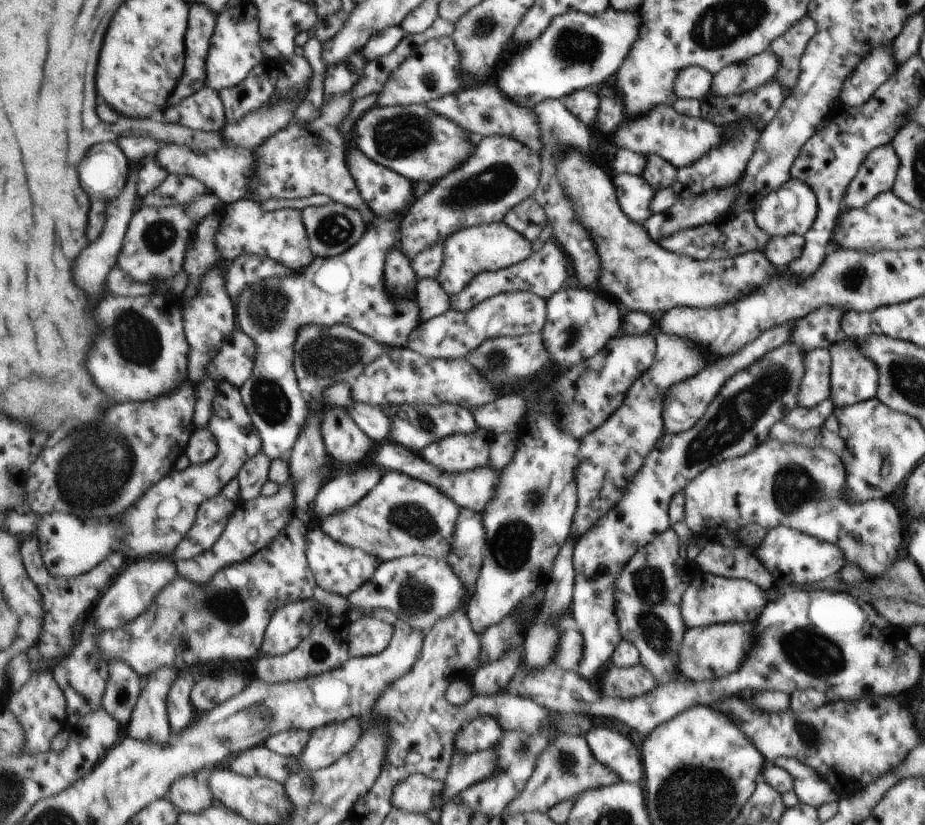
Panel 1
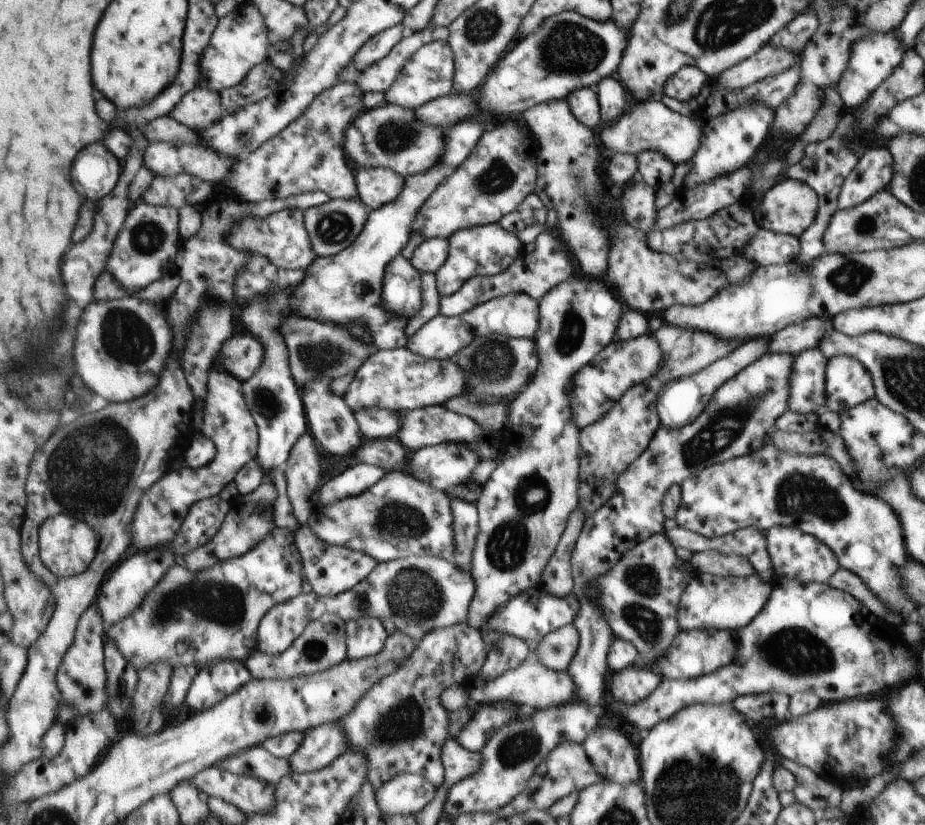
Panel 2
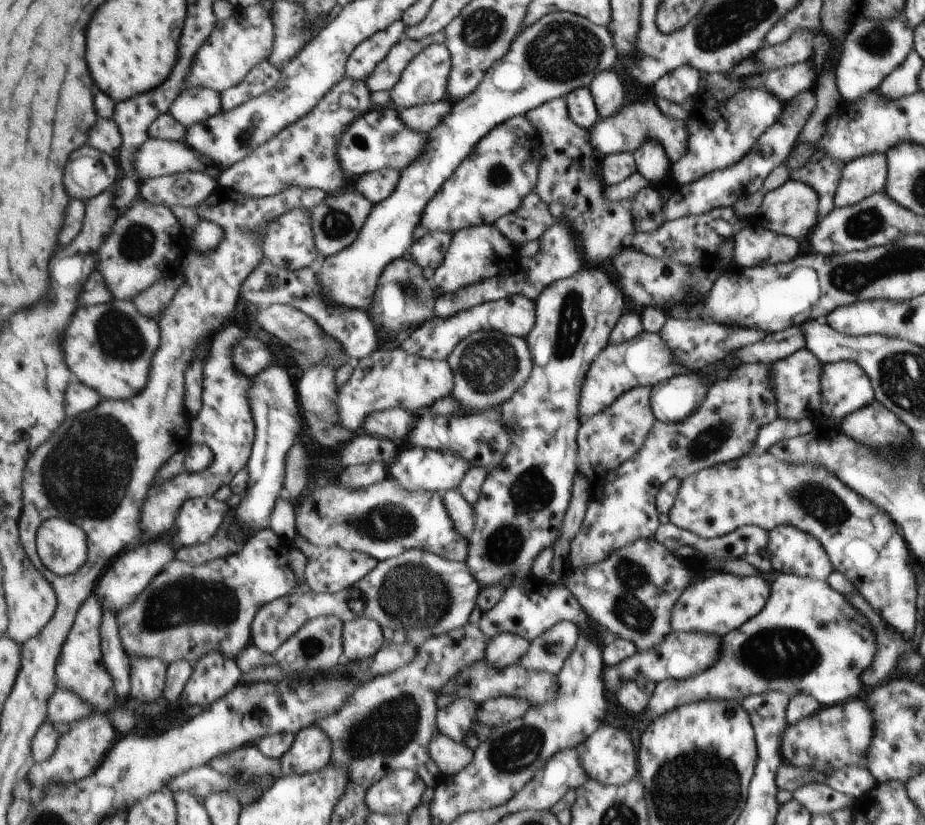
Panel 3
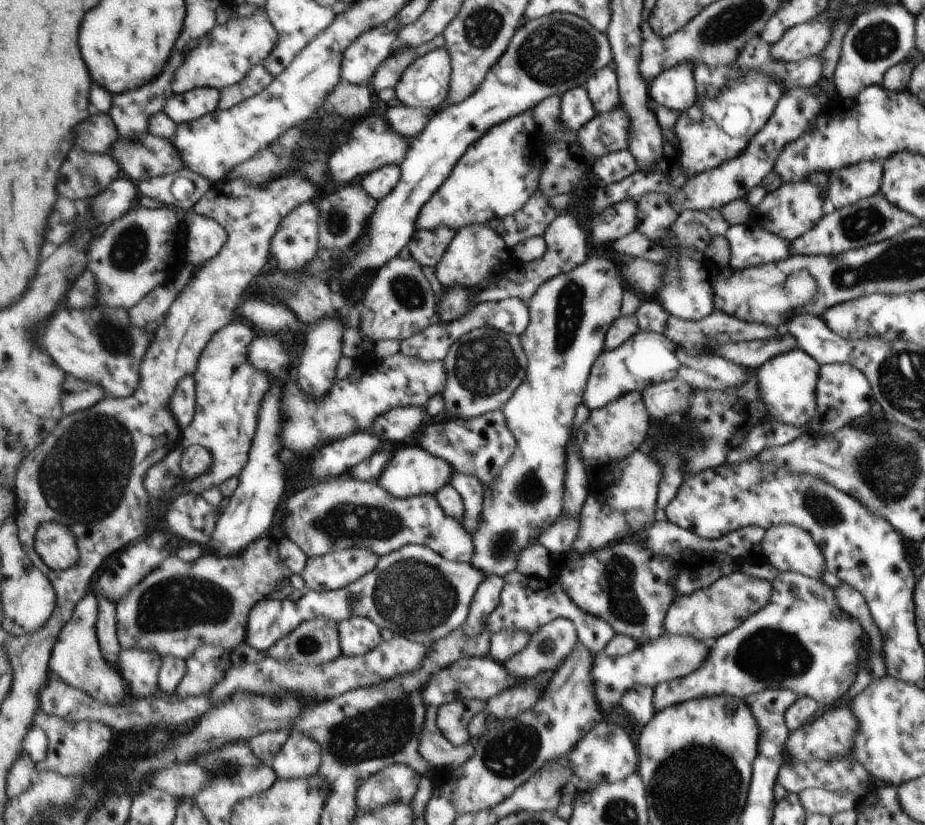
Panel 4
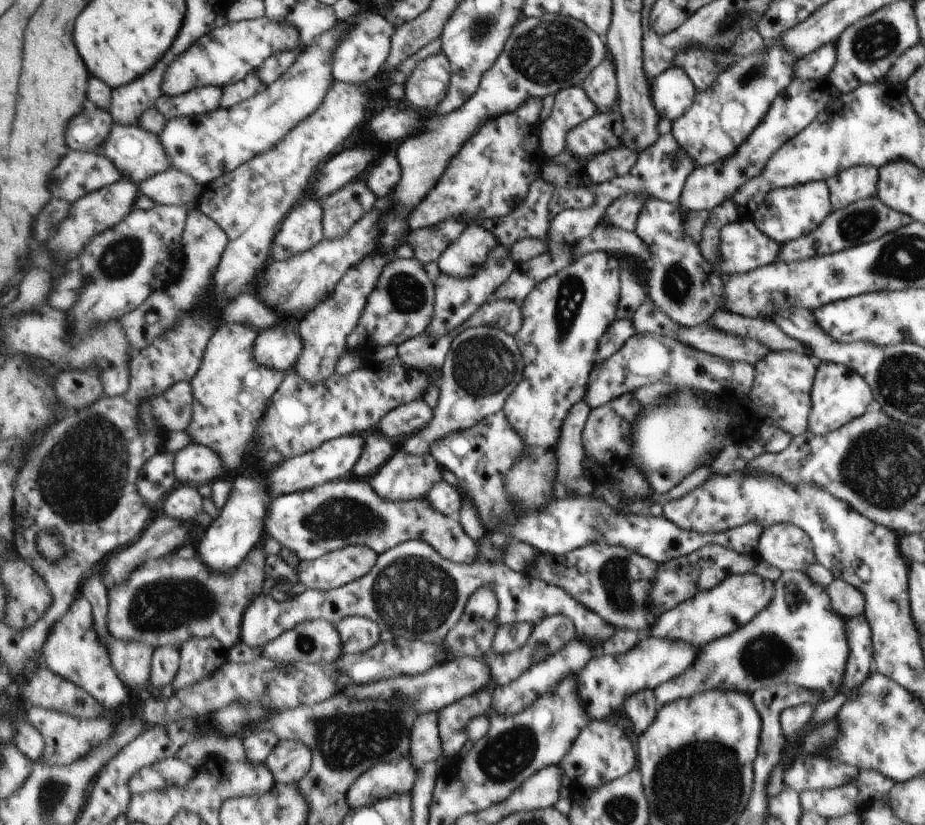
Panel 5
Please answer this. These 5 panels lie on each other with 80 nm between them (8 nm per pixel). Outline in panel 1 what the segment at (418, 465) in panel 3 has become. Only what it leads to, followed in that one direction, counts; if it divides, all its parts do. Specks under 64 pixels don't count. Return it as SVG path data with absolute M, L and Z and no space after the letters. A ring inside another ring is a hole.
M478 426L472 433L448 436L424 448L423 459L448 473L484 467L491 458L491 442L495 436Z

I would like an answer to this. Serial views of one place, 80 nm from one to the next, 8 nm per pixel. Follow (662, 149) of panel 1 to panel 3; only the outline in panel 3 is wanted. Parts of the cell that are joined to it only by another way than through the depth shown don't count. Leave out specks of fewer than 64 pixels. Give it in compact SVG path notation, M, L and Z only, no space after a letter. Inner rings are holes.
M634 101L627 104L609 118L601 118L590 130L591 144L603 154L631 153L637 150L646 141L657 141L664 146L669 160L675 162L682 158L688 150L688 129L686 121L665 115L657 109L655 101Z

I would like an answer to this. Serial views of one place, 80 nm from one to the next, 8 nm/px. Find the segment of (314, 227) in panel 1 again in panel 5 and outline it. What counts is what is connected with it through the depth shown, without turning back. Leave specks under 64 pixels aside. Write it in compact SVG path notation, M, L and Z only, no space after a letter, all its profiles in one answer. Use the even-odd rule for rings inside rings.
M363 177L319 200L324 208L324 238L343 238L376 207L378 198Z

